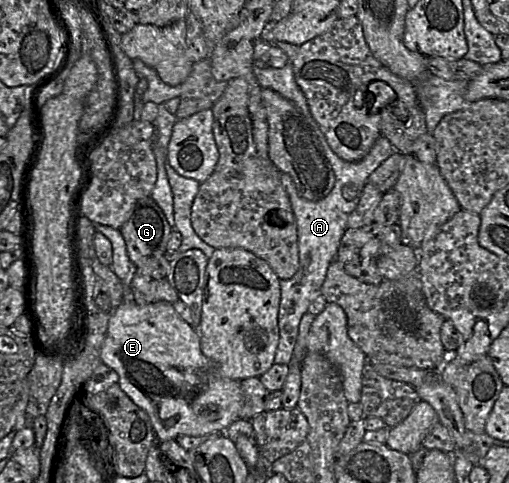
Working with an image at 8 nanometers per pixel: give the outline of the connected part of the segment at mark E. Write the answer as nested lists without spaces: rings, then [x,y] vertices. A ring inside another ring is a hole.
[[[130,297],[121,302],[113,311],[100,351],[101,362],[114,369],[119,375],[118,384],[129,398],[142,410],[144,410],[156,432],[159,441],[175,440],[179,435],[199,436],[210,433],[221,433],[234,421],[240,418],[240,412],[244,404],[244,394],[238,380],[221,376],[213,362],[202,353],[200,346],[200,335],[193,326],[184,321],[175,311],[173,304],[167,301],[158,301],[148,304],[138,304]]]

